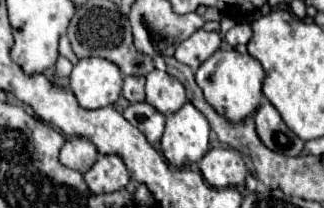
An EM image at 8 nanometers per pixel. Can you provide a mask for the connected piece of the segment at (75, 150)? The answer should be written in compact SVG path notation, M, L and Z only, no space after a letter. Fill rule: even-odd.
M73 137L73 139L65 141L65 145L61 147L61 157L59 159L65 167L75 169L79 173L85 173L93 167L97 157L99 157L99 151L89 139Z

